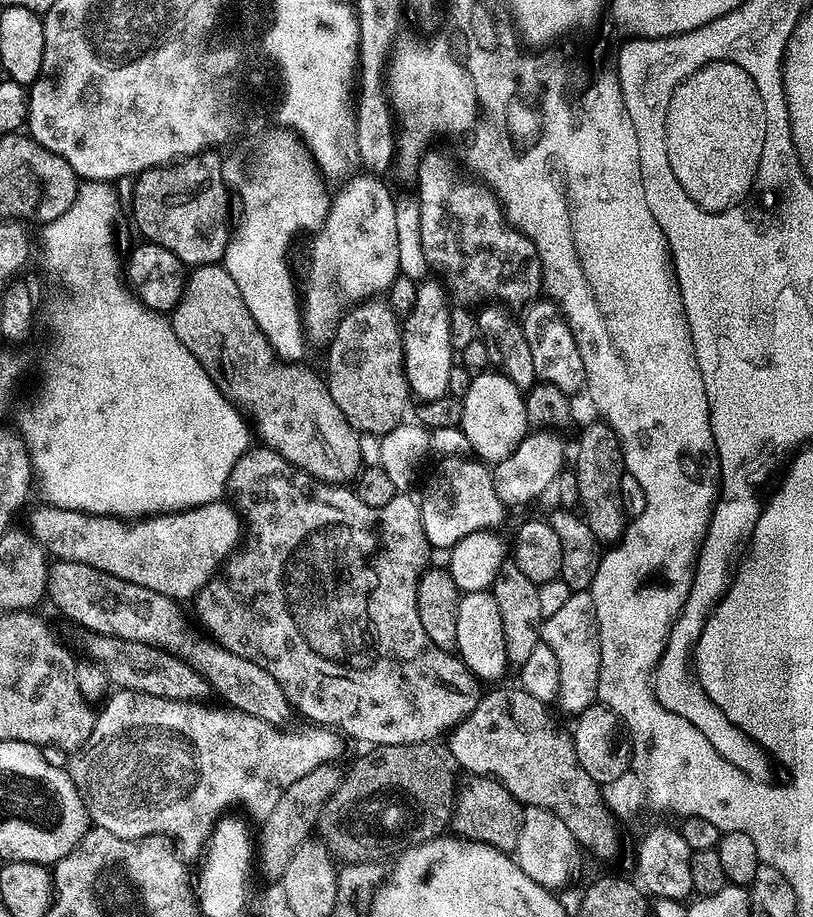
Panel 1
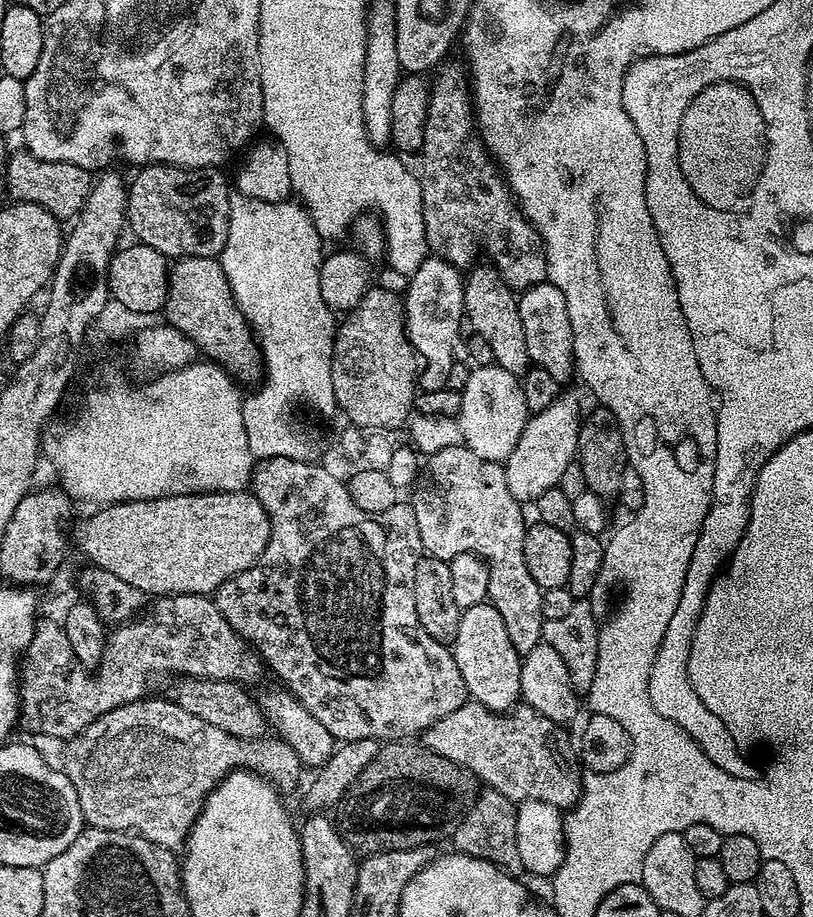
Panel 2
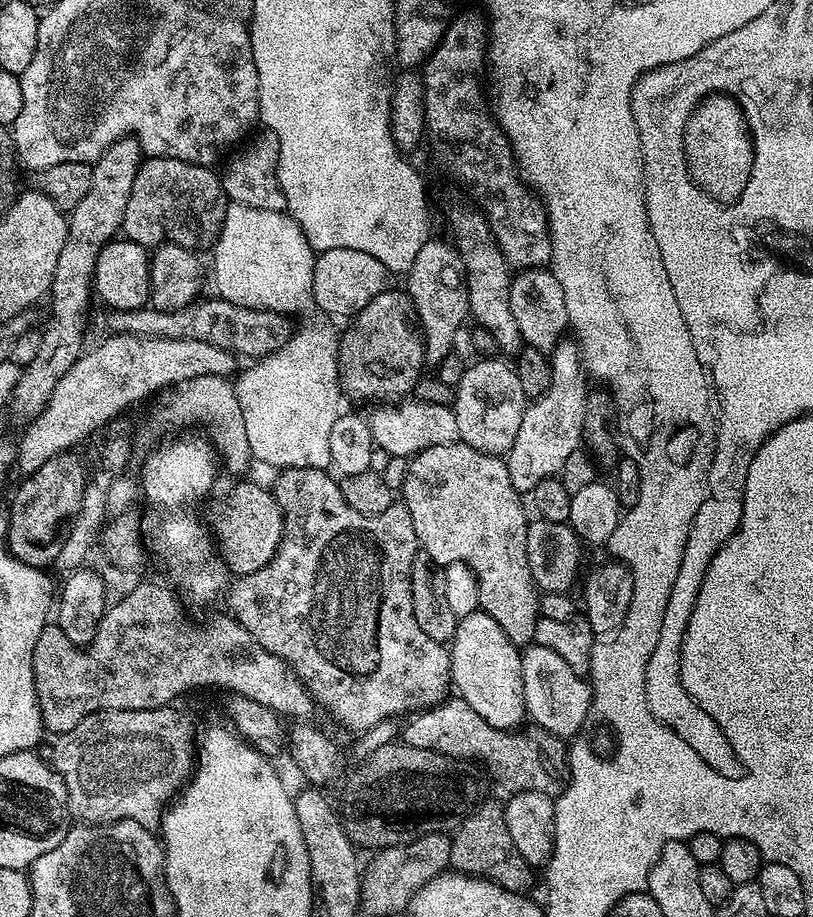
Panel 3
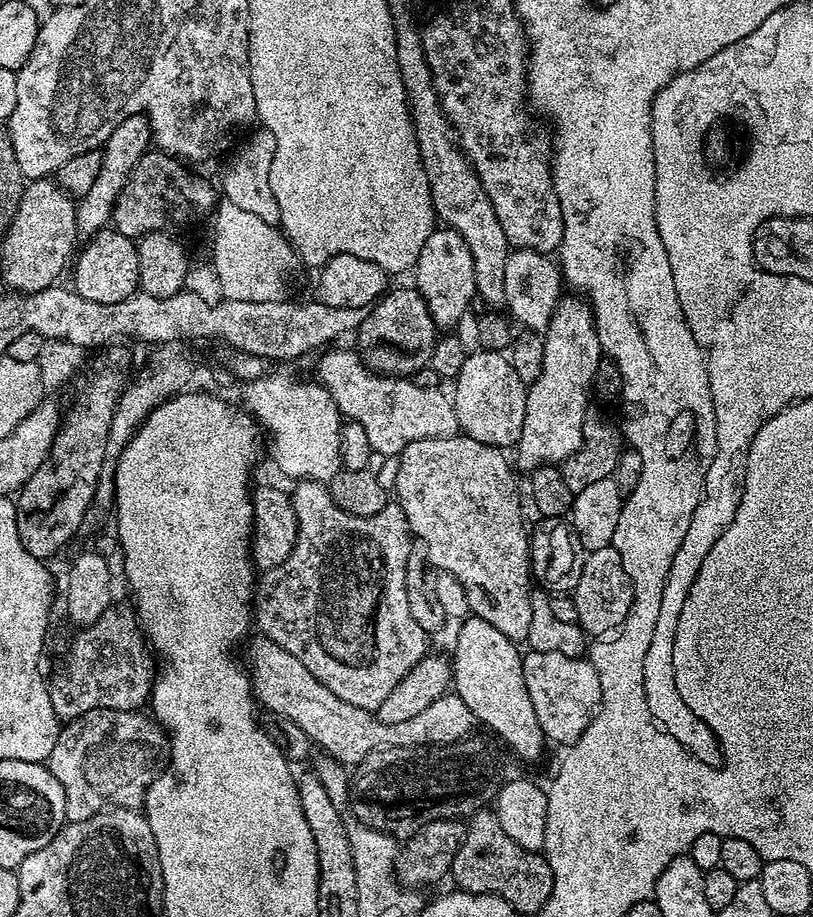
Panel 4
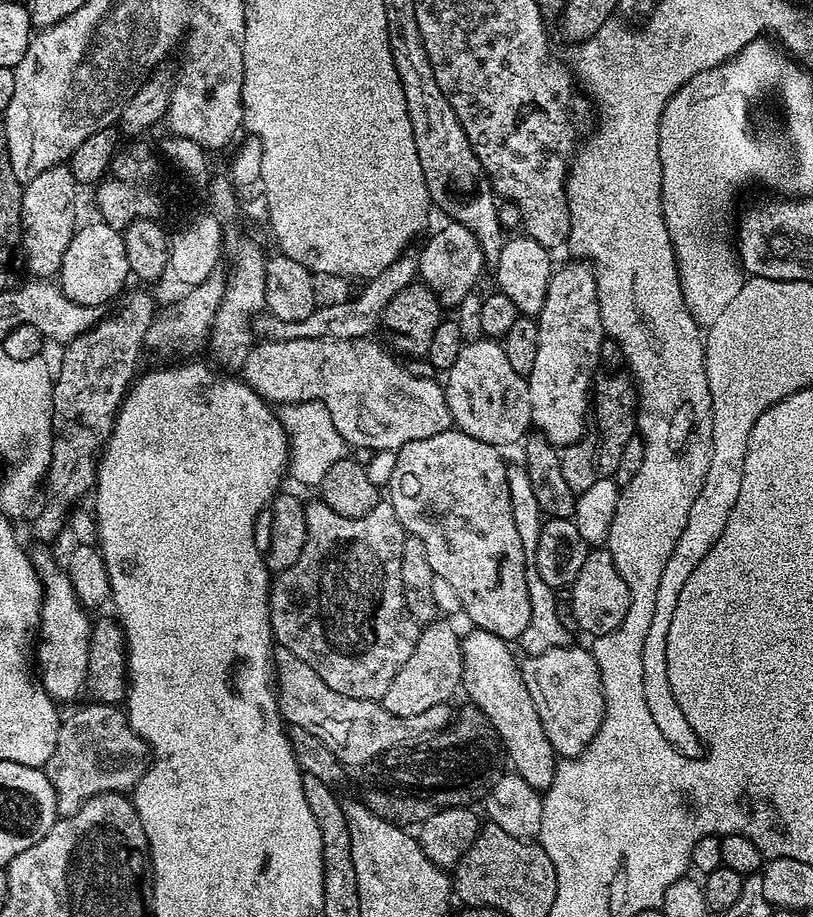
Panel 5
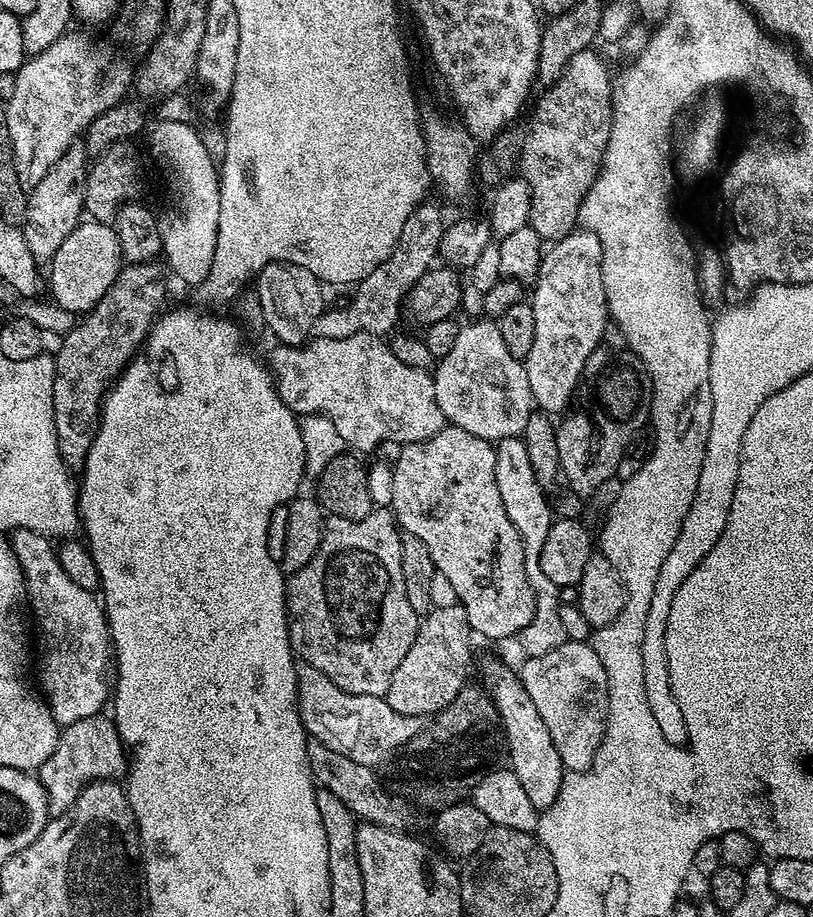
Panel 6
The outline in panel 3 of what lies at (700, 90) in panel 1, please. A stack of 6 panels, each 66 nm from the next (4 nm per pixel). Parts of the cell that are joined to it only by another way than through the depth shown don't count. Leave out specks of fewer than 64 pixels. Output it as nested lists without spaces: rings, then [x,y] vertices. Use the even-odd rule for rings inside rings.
[[[713,94],[692,111],[684,132],[684,153],[692,180],[716,202],[731,202],[744,192],[752,173],[756,149],[749,117],[732,96]]]

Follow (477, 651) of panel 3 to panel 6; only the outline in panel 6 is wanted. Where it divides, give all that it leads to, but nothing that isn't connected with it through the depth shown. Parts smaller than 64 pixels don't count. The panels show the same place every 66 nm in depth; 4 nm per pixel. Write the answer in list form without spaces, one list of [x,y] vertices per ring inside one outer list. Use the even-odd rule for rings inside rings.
[[[500,660],[485,662],[482,687],[500,715],[500,724],[504,727],[506,756],[509,761],[512,759],[510,770],[518,774],[518,782],[522,782],[527,797],[530,802],[534,802],[536,809],[548,808],[558,798],[566,769],[562,758],[558,758],[558,750],[554,750],[554,741],[550,738],[546,725],[542,723],[538,709],[534,702],[530,702],[530,694],[526,694],[519,675],[513,669],[511,672]]]

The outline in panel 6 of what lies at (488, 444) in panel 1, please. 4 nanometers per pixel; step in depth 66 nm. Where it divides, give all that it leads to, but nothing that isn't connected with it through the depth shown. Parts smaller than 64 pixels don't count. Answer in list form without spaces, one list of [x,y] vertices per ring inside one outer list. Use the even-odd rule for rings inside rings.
[[[487,318],[479,319],[473,324],[465,323],[450,354],[439,357],[432,378],[434,398],[438,398],[438,406],[451,427],[466,430],[466,434],[474,434],[474,438],[499,442],[523,433],[526,422],[533,414],[534,403],[523,363],[516,360],[510,350],[506,350],[499,323]]]

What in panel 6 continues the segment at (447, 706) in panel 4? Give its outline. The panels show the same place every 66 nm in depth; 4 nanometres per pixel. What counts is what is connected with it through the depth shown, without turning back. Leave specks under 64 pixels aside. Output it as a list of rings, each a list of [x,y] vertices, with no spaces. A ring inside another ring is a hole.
[[[303,662],[296,666],[296,707],[311,739],[330,746],[330,750],[338,750],[338,754],[346,754],[354,762],[373,766],[407,748],[426,726],[425,717],[398,714],[383,696],[350,694],[334,686],[322,670],[314,670],[314,666]]]

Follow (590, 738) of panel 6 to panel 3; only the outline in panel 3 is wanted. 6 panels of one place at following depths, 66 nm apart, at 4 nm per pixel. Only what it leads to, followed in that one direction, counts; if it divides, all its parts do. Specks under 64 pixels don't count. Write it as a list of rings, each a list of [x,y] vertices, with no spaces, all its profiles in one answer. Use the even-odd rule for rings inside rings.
[[[535,642],[521,651],[522,658],[522,694],[527,719],[537,728],[545,728],[550,734],[569,738],[584,723],[590,720],[592,704],[591,683],[581,673],[574,671],[566,658],[554,654],[546,646]]]

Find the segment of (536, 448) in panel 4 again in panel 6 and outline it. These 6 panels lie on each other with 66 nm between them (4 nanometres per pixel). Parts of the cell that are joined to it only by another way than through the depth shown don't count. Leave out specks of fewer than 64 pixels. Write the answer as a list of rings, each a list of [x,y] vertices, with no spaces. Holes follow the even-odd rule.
[[[577,230],[566,238],[555,241],[549,248],[552,249],[549,252],[547,249],[540,257],[540,273],[536,276],[536,289],[530,297],[534,310],[534,346],[530,346],[530,354],[522,363],[530,384],[533,403],[545,413],[558,416],[569,409],[590,354],[594,354],[601,347],[603,330],[609,327],[610,317],[604,289],[604,248],[595,234]]]

